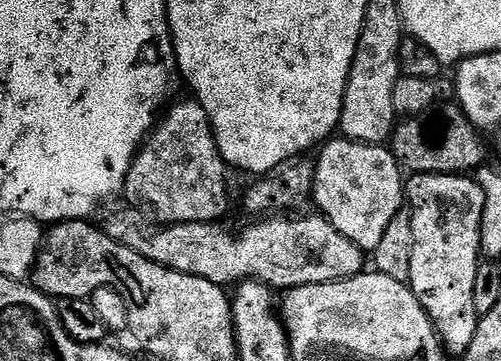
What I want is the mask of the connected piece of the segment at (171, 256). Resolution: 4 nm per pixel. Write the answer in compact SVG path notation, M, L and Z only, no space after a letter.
M129 210L113 211L106 217L103 222L106 235L153 263L179 273L203 277L224 288L228 288L229 283L237 285L242 281L256 281L274 289L338 283L340 279L362 274L367 267L366 252L359 245L347 241L347 237L336 231L320 213L305 213L300 217L265 217L253 221L250 227L243 228L236 235L217 221L153 225L141 231L142 216L136 210Z

